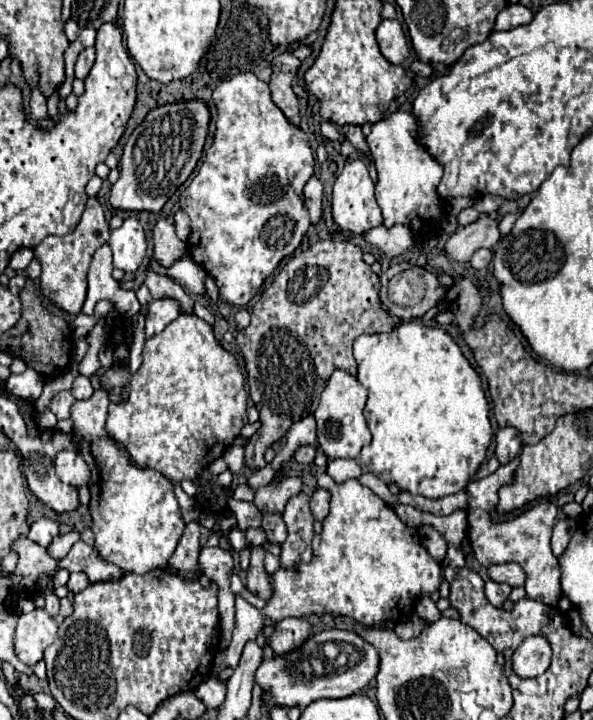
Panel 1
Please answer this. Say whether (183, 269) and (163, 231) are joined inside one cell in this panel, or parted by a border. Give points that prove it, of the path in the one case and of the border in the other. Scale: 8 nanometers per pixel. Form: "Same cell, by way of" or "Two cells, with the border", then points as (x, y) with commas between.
Two cells, with the border (152, 258), (154, 260), (157, 260), (162, 266), (170, 267), (172, 266), (172, 264), (175, 264), (178, 260), (181, 260), (184, 257)

